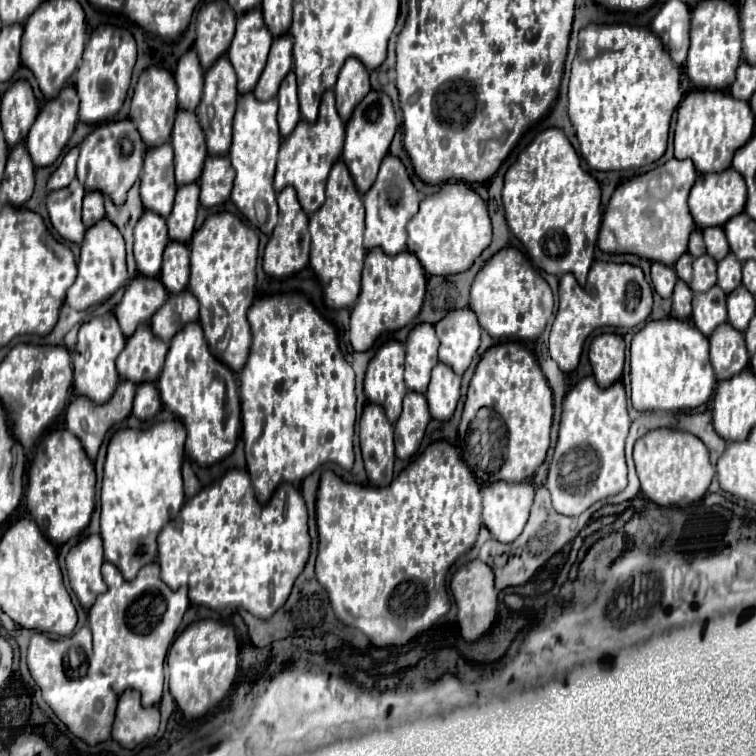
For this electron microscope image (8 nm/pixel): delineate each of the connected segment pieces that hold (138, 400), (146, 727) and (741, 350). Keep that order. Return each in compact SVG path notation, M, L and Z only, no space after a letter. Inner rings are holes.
M148 382L140 384L136 390L132 414L138 420L148 420L148 418L154 418L154 414L160 410L160 406L162 406L162 402L160 402L160 394L158 394L156 386L148 384Z
M126 690L118 700L112 738L122 748L136 748L142 740L158 732L158 724L160 724L158 708L156 706L144 708L140 704L140 692Z
M728 322L720 324L710 336L710 360L718 380L728 380L746 370L750 356L744 344L744 334Z

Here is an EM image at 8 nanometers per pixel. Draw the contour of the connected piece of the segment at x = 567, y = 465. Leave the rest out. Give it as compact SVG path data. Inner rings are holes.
M586 376L566 394L558 444L554 448L546 480L556 512L564 516L580 516L594 502L614 496L626 488L624 442L628 428L630 416L626 410L626 392L622 382L614 382L610 388L600 388L594 376Z

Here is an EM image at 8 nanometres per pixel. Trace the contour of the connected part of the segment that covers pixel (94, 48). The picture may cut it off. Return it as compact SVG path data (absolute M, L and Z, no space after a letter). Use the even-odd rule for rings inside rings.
M98 26L86 48L76 72L76 92L78 92L79 121L84 124L98 124L112 118L124 104L124 98L130 88L132 68L136 62L136 42L126 28L116 26Z

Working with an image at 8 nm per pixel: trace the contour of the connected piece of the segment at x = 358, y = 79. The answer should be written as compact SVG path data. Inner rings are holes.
M348 58L338 74L336 82L336 106L340 118L346 122L348 116L352 116L356 104L370 92L370 80L368 80L368 70L360 60Z

